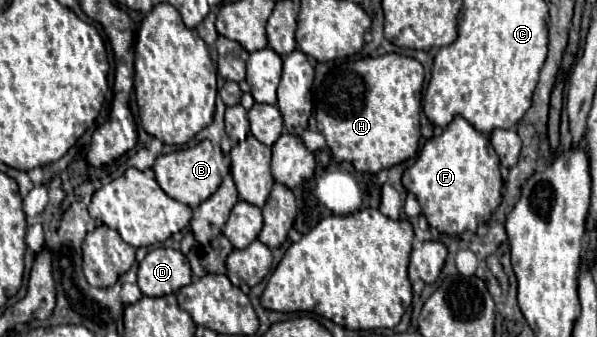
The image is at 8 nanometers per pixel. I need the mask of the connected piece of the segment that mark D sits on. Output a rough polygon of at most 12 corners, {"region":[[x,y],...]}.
{"region":[[155,248],[139,264],[145,296],[167,296],[191,282],[187,258]]}

